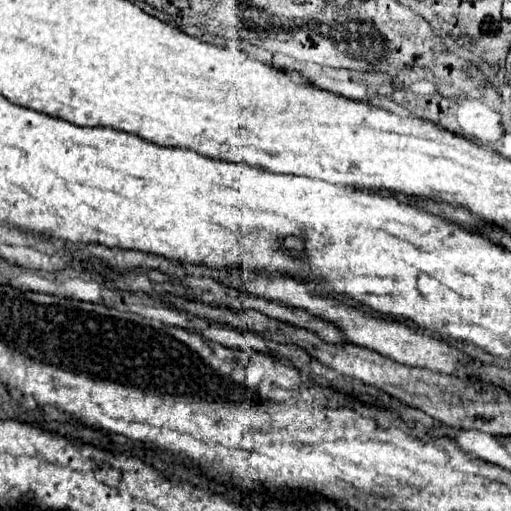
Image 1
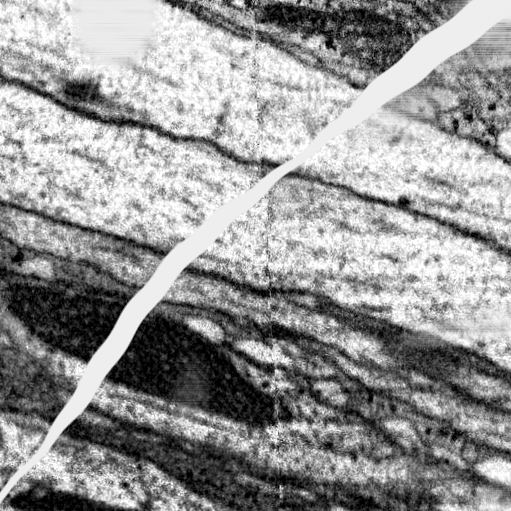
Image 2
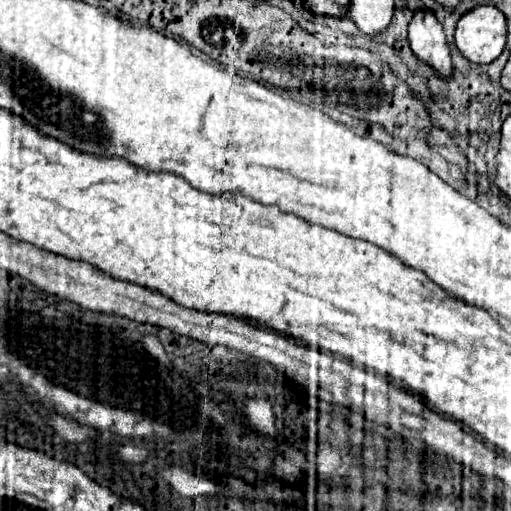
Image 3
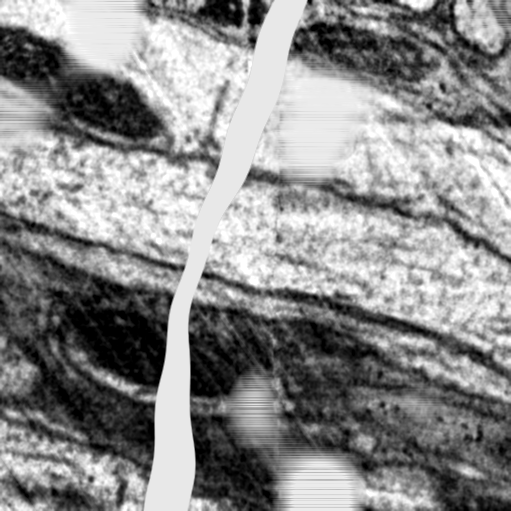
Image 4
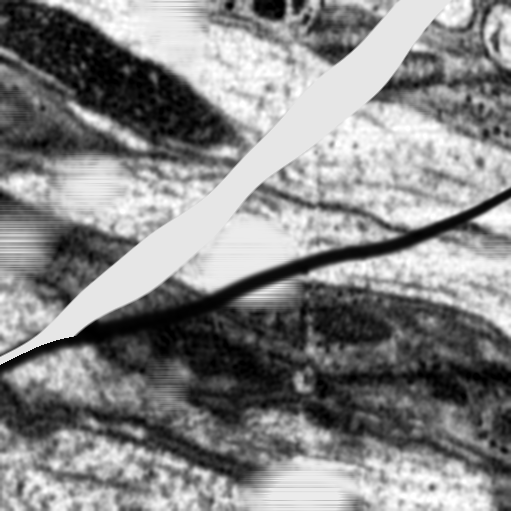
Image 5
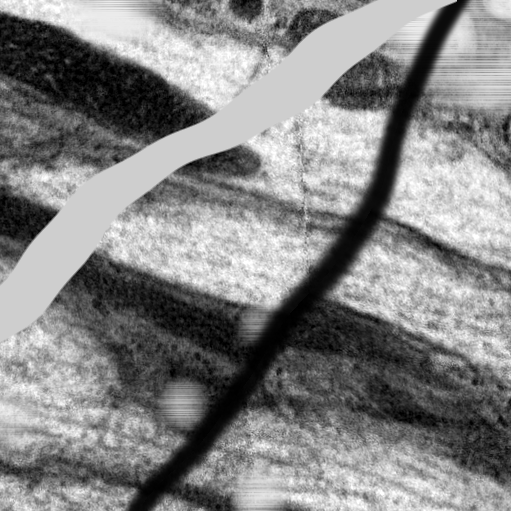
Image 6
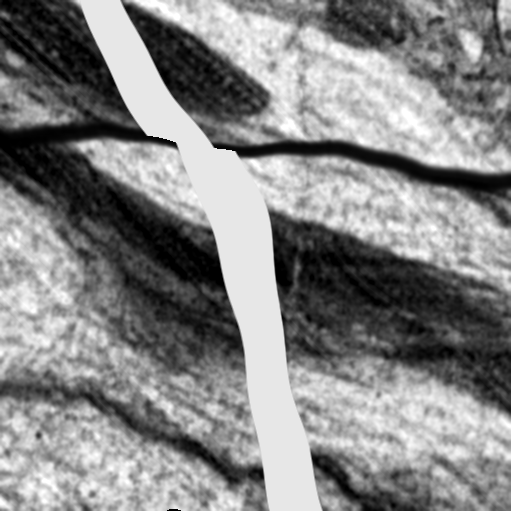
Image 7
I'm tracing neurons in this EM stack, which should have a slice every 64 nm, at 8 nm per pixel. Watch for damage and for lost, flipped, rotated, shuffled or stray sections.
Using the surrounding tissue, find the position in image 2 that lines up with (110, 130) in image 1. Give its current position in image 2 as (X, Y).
(126, 116)

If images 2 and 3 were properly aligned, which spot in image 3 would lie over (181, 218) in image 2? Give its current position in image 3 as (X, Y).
(143, 243)

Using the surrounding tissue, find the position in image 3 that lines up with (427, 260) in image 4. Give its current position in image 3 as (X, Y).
(363, 291)

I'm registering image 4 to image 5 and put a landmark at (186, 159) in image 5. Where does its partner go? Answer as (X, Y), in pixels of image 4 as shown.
(138, 155)

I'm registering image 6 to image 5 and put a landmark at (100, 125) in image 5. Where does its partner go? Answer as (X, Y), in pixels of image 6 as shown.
(68, 122)

